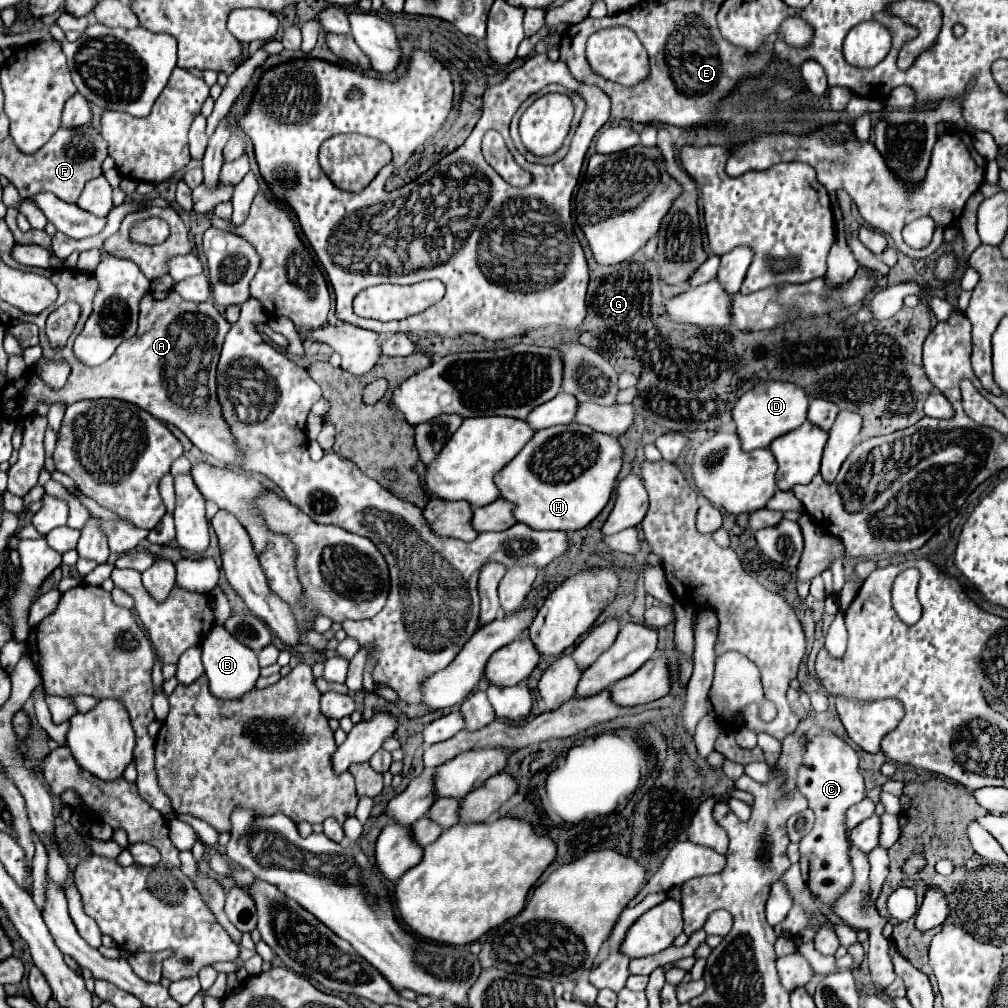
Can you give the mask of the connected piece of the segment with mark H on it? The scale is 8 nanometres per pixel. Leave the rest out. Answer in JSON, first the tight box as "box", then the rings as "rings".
{"box":[494,424,622,530],"rings":[[[566,424],[566,426],[552,426],[538,430],[532,440],[494,476],[494,482],[498,484],[500,498],[514,504],[514,518],[520,524],[526,524],[534,530],[580,530],[586,524],[590,524],[602,508],[608,504],[612,488],[616,484],[616,476],[622,468],[622,446],[614,436],[594,432],[588,426],[582,424]]]}

